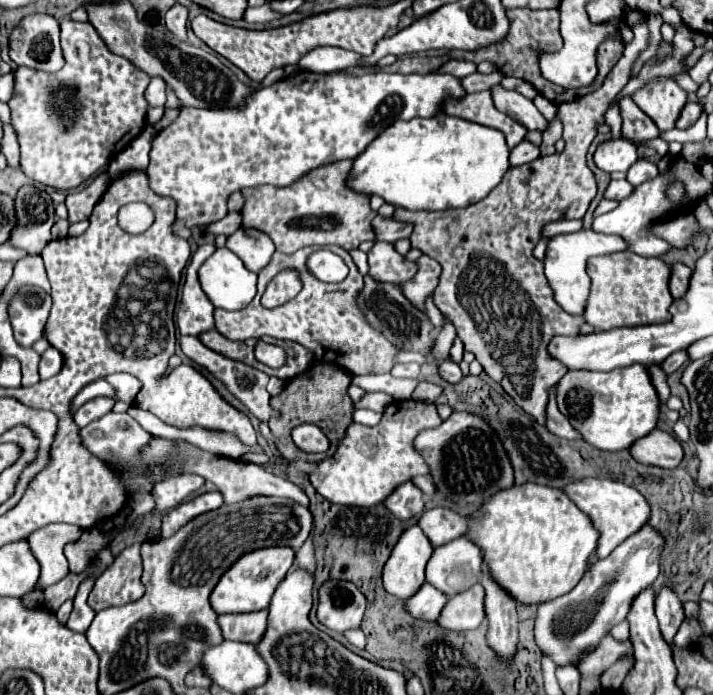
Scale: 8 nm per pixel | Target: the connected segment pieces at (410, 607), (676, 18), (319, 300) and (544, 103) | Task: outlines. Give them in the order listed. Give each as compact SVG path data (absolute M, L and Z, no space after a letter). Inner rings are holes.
M422 584L422 590L414 594L414 598L406 600L406 614L418 620L436 620L438 612L444 608L448 596L438 592L430 584Z
M662 7L662 12L652 12L652 13L659 13L662 16L664 22L671 24L675 30L678 30L678 28L681 25L680 15L674 8Z
M308 246L298 250L296 254L282 254L276 252L272 256L272 262L258 274L258 294L250 302L250 306L236 310L236 312L226 312L226 310L214 310L214 320L216 320L216 330L222 332L222 336L230 340L248 340L248 338L262 338L262 336L272 336L280 340L292 340L302 344L306 350L312 352L314 362L332 362L338 364L342 370L348 370L352 376L360 374L384 374L390 372L394 366L394 354L398 352L382 334L370 326L366 326L362 312L356 306L356 294L362 290L362 274L358 272L356 264L352 262L350 254L340 246L332 246L334 253L338 254L346 266L350 268L350 274L346 276L344 282L338 284L326 284L312 276L312 272L306 266L306 260L312 252L324 250L322 246ZM284 268L294 268L302 276L302 292L278 306L278 308L264 308L260 304L260 296L266 290L266 284Z
M538 94L533 102L547 121L551 121L555 117L558 111L558 107L552 102L548 101L546 98L544 98L544 96Z

